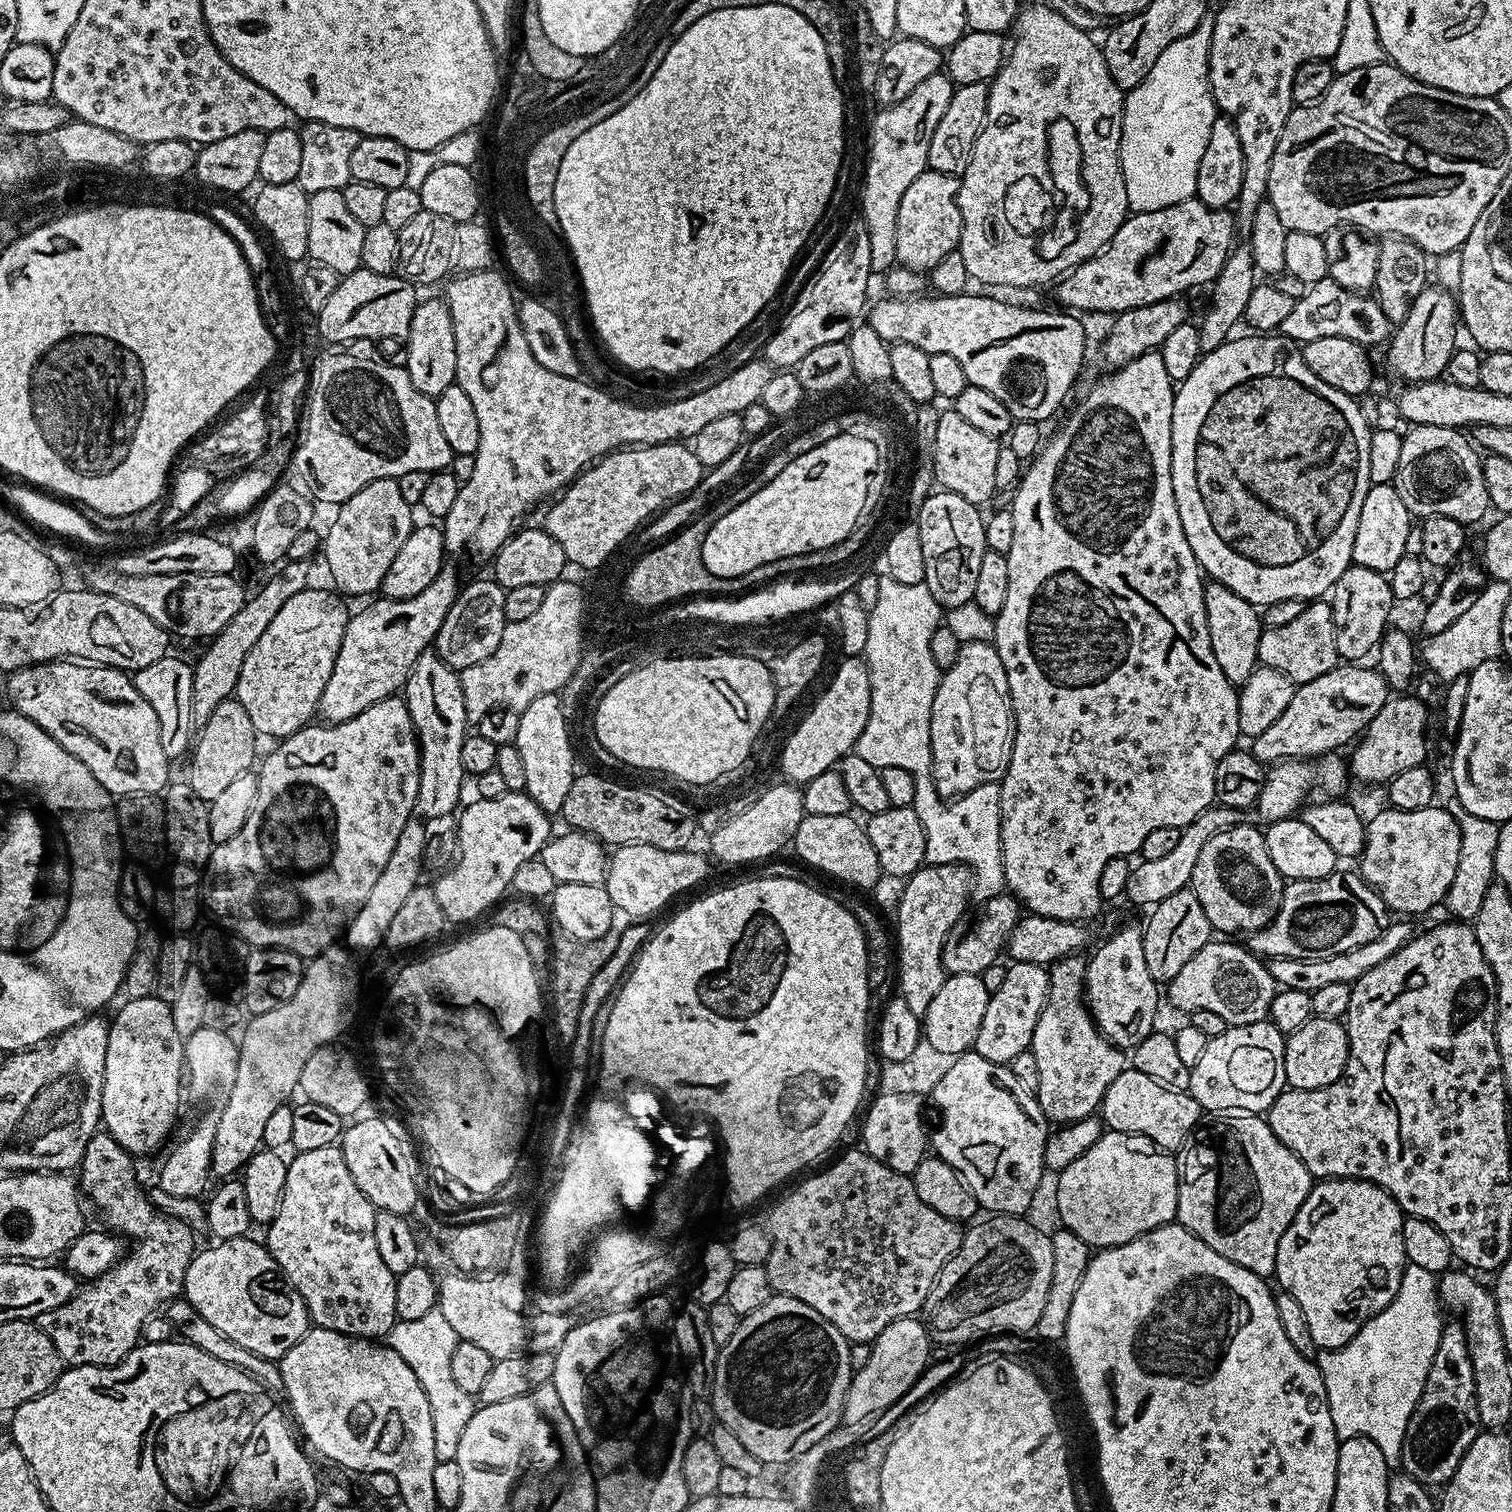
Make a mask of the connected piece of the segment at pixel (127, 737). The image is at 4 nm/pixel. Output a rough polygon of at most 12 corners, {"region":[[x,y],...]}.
{"region":[[19,668],[11,707],[113,798],[156,796],[170,757],[129,673]]}

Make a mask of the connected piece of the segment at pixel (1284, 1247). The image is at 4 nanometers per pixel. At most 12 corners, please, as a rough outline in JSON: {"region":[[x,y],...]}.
{"region":[[1369,1180],[1313,1183],[1274,1280],[1317,1349],[1390,1306],[1406,1214]]}

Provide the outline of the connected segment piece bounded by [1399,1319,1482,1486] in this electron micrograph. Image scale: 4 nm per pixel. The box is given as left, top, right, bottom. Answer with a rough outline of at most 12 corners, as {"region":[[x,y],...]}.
{"region":[[1440,1329],[1399,1467],[1451,1480],[1481,1430],[1466,1330]]}

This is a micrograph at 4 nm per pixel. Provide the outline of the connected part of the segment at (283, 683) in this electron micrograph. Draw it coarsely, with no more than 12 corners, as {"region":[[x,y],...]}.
{"region":[[309,586],[242,662],[261,737],[317,715],[350,615]]}

